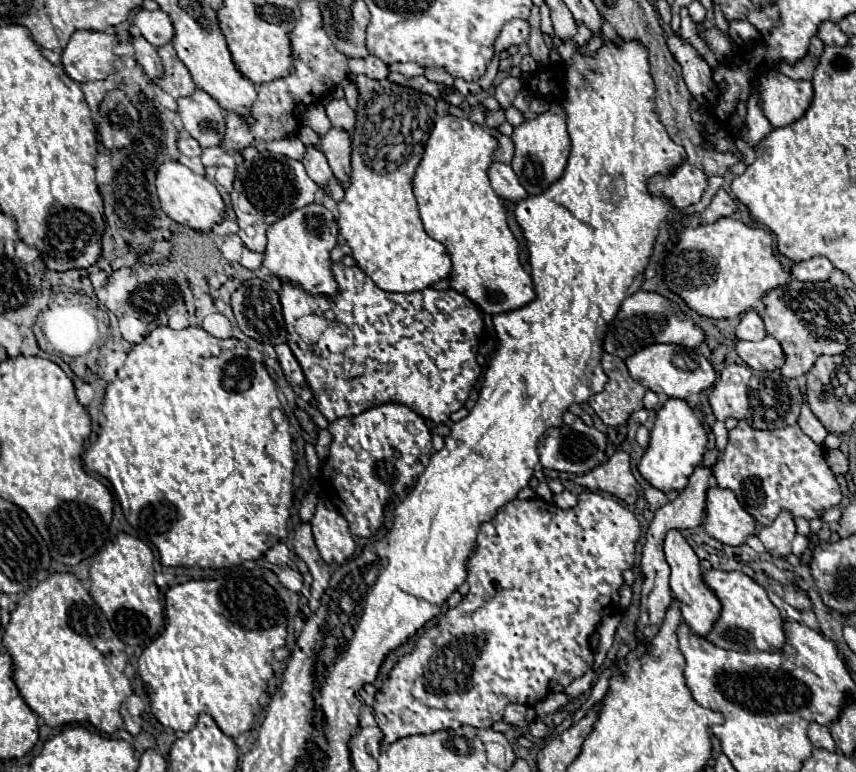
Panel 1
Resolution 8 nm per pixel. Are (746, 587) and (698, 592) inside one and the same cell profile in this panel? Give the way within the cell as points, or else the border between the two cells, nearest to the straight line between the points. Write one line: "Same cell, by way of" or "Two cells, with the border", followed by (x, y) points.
Two cells, with the border (704, 571), (703, 580), (705, 584), (715, 592), (722, 604), (720, 618), (713, 626), (711, 632), (705, 637)

